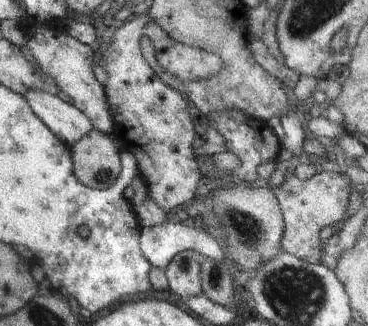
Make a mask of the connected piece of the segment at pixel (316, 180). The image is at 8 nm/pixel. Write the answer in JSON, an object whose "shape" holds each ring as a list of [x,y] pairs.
{"shape":[[[295,171],[275,190],[285,222],[281,250],[293,254],[300,260],[318,262],[318,236],[322,228],[335,224],[344,218],[351,183],[345,175],[338,173],[315,173],[312,177],[301,179],[301,172]]]}

